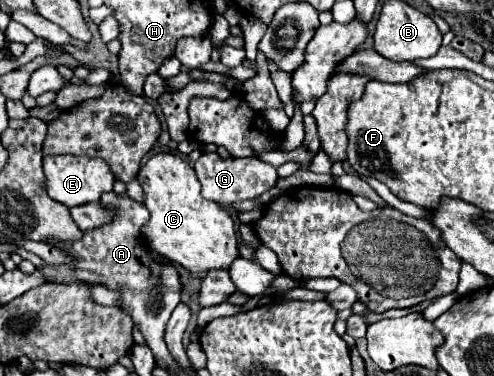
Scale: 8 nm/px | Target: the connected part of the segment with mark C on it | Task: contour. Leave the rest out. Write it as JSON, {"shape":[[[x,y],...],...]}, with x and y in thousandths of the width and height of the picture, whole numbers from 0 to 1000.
{"shape":[[[318,407],[285,444],[277,481],[289,497],[294,551],[306,566],[285,609],[285,625],[306,662],[322,668],[346,699],[374,710],[383,726],[468,710],[484,684],[476,593],[447,545],[435,545],[407,519],[399,465],[374,423],[346,407]]]}

